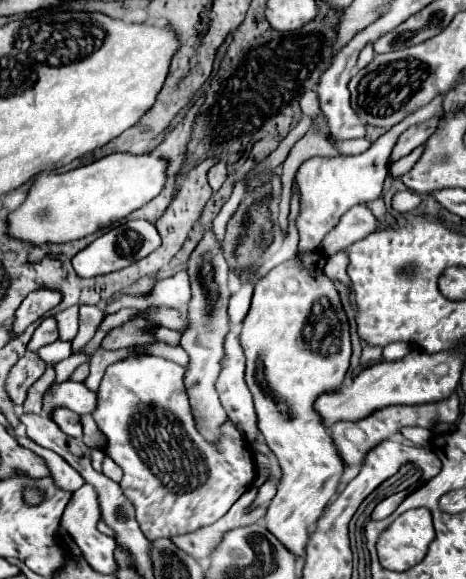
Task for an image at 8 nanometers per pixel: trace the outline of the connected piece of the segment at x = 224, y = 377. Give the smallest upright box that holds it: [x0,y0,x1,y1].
[216,331,258,441]

